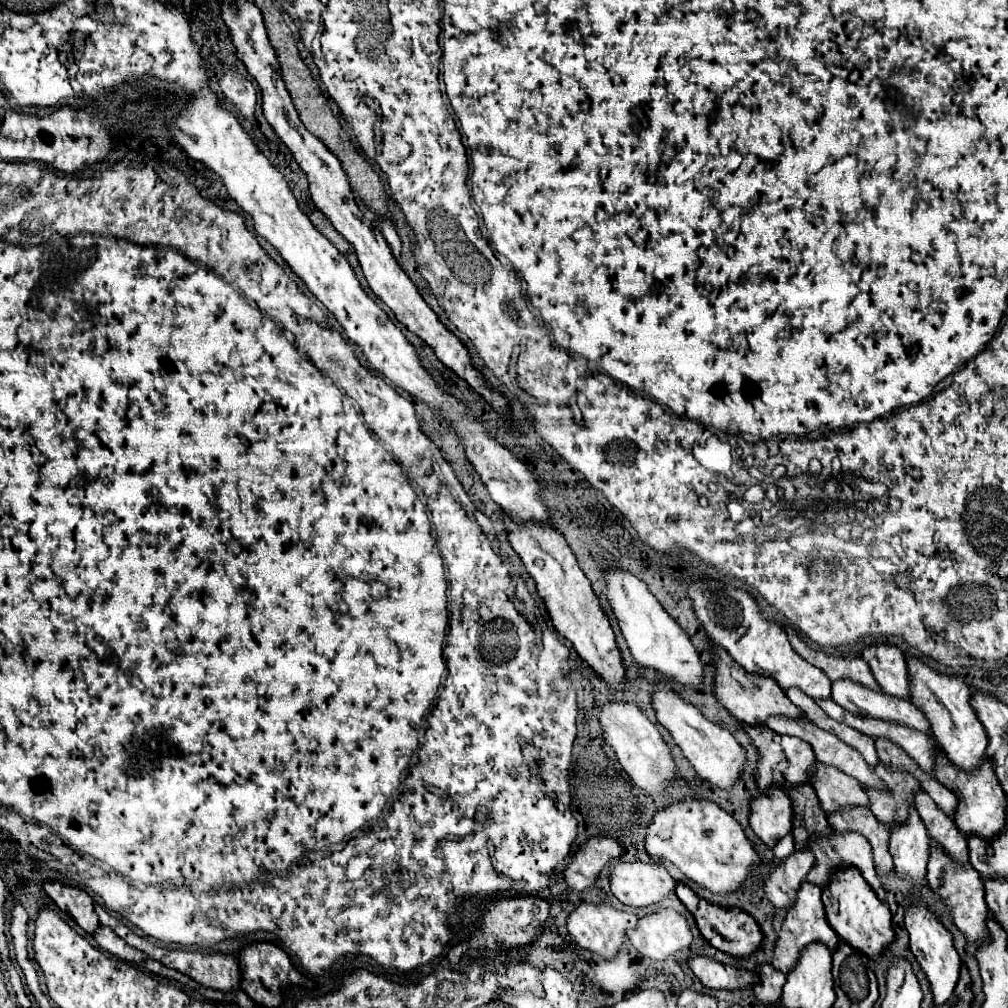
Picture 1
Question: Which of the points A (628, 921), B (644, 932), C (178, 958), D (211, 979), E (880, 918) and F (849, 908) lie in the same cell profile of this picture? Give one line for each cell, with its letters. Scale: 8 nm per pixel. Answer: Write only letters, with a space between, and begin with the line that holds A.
A
B
C D
E F

